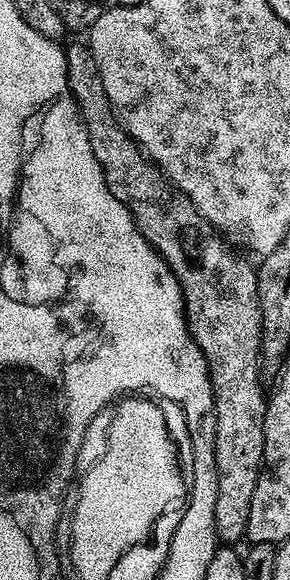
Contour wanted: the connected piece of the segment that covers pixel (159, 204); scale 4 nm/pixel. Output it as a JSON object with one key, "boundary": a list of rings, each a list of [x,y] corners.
{"boundary":[[[87,42],[67,44],[64,47],[66,57],[66,73],[68,88],[76,109],[80,112],[80,123],[84,126],[86,137],[90,141],[90,149],[94,149],[94,157],[98,157],[98,165],[102,165],[102,173],[110,193],[128,207],[134,217],[142,237],[166,262],[180,286],[180,296],[184,299],[184,318],[188,321],[188,332],[202,349],[208,366],[208,376],[212,386],[214,401],[214,461],[218,473],[218,499],[214,501],[215,536],[221,544],[236,545],[244,539],[246,521],[250,517],[250,501],[254,497],[256,482],[264,462],[264,408],[266,391],[260,388],[260,367],[262,356],[262,309],[258,301],[257,268],[252,267],[240,255],[234,255],[223,243],[221,236],[204,218],[198,214],[194,204],[181,195],[160,172],[160,168],[140,150],[120,125],[112,107],[108,104],[106,89],[102,85],[102,77],[98,73],[98,65],[92,56],[92,48]]]}

